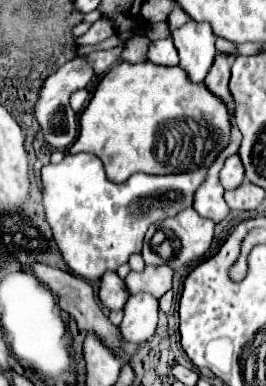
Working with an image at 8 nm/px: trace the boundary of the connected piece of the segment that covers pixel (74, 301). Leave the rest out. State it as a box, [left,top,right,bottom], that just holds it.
[31,265,121,355]

